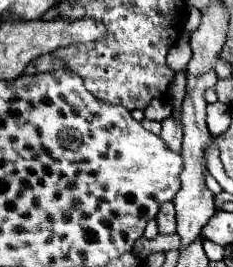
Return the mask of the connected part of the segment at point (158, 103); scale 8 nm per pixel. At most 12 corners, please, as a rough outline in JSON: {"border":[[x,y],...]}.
{"border":[[154,99],[144,110],[144,117],[162,121],[172,115],[172,106]]}

